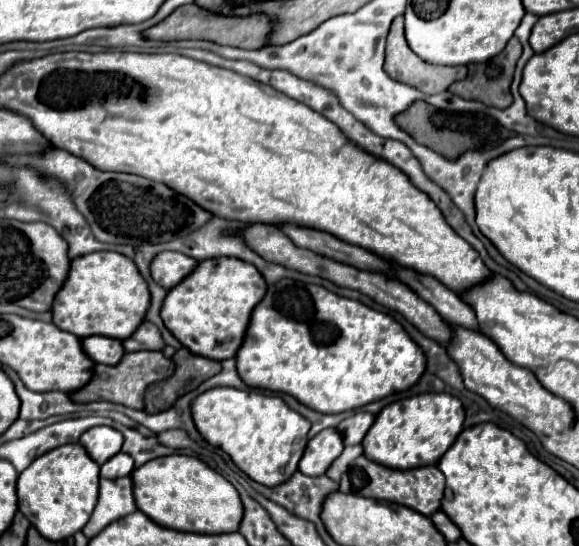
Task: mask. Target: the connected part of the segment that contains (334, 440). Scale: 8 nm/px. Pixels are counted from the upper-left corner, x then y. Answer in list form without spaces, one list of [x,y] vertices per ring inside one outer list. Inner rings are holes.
[[[336,429],[320,431],[308,441],[308,447],[300,459],[300,471],[304,471],[304,475],[324,475],[342,449],[344,443]]]

